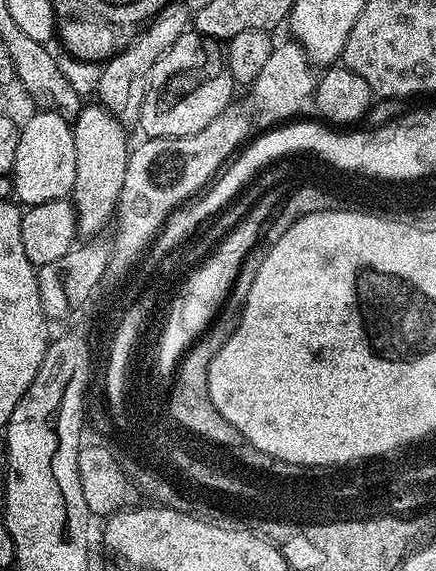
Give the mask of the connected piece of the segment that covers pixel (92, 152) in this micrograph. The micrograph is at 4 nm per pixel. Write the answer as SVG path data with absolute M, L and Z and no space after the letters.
M100 102L82 106L77 118L72 120L75 137L75 185L71 202L77 219L77 231L85 237L97 237L101 226L110 222L117 209L123 189L123 177L127 177L127 161L131 142L125 136L126 124L120 123Z

